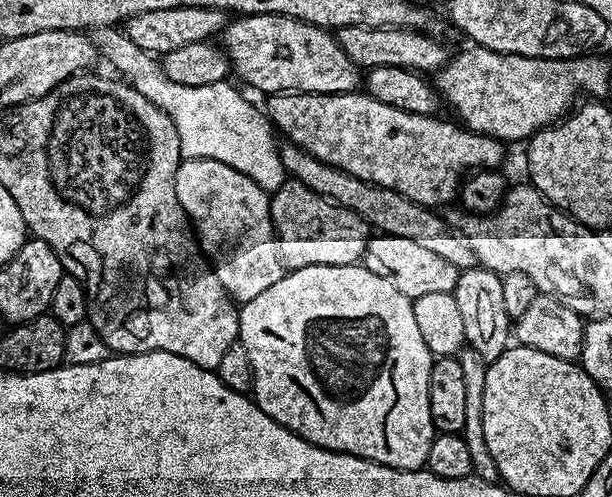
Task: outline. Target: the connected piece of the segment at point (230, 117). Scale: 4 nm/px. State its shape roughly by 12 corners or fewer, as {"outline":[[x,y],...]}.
{"outline":[[117,26],[102,59],[210,158],[266,192],[287,175],[275,130],[228,81],[175,84]]}

